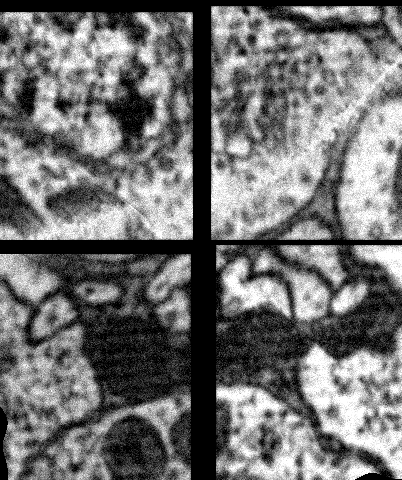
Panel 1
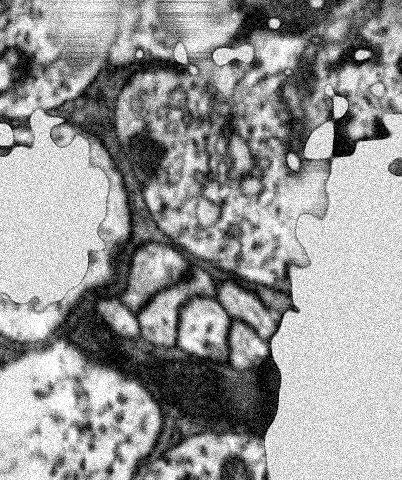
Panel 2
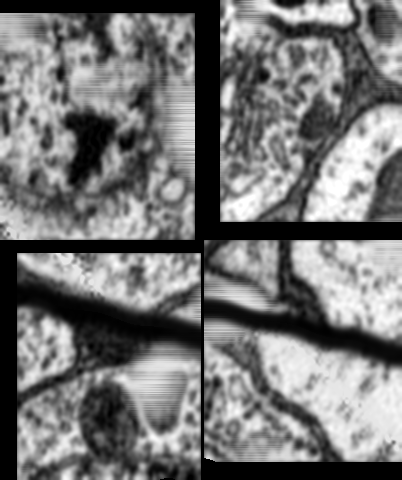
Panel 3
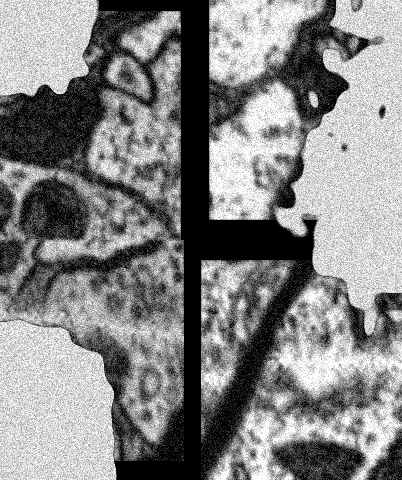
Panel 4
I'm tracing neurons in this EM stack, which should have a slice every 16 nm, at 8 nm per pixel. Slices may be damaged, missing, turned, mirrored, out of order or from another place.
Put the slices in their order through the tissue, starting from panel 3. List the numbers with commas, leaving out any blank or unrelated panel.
3, 4, 1, 2

